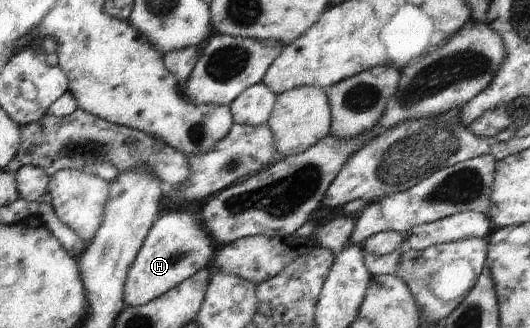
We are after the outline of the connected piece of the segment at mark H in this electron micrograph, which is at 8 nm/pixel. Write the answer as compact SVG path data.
M169 208L148 231L140 252L128 272L124 286L126 306L139 307L176 288L200 270L211 265L217 246L206 234L199 212L188 212L182 208Z

